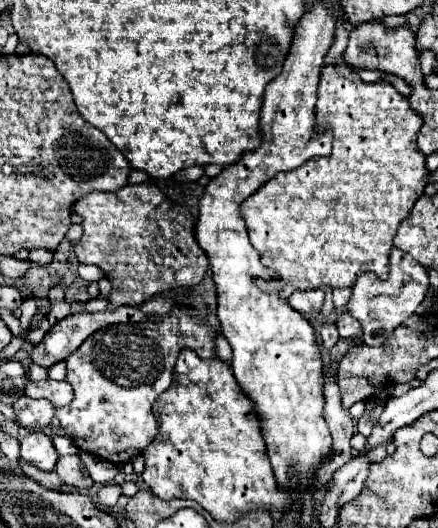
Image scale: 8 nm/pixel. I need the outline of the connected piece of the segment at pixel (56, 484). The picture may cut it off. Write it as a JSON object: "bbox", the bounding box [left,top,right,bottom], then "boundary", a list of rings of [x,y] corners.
{"bbox":[20,458,62,490],"boundary":[[[20,458],[20,468],[22,468],[22,472],[24,472],[26,476],[34,478],[40,486],[44,486],[44,488],[48,488],[48,490],[60,490],[60,486],[62,486],[60,476],[58,476],[54,470],[52,470],[52,472],[40,472],[40,470],[34,468],[32,464],[26,464],[22,458]]]}

